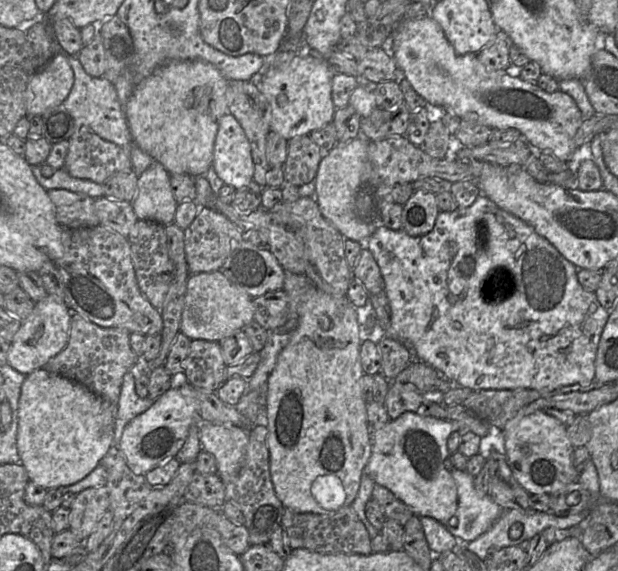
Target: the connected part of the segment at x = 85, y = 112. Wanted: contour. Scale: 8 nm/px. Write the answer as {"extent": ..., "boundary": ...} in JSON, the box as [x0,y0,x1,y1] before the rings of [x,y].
{"extent":[62,55,133,155],"boundary":[[[66,55],[74,72],[73,87],[62,103],[74,120],[74,129],[87,127],[102,139],[121,146],[131,155],[133,138],[129,130],[125,112],[119,102],[115,84],[105,77],[92,77],[86,73],[76,56]]]}

